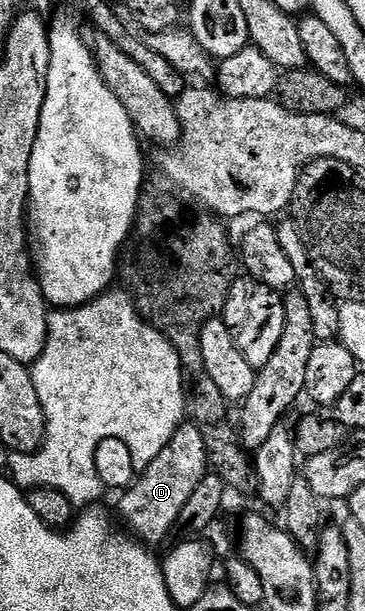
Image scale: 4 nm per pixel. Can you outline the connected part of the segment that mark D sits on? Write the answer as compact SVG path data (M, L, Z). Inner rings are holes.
M186 420L176 428L172 440L164 444L164 452L148 464L135 477L133 484L127 490L121 491L118 510L122 513L125 529L133 537L146 544L162 542L173 535L176 520L180 520L180 511L192 497L192 492L200 485L200 480L208 473L210 461L204 448L204 436L200 436L200 428Z

